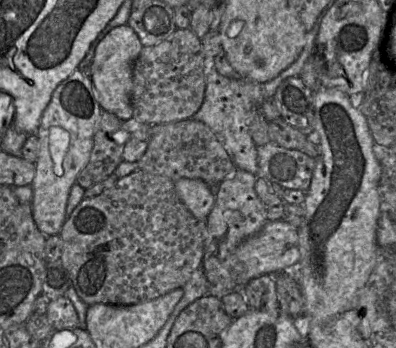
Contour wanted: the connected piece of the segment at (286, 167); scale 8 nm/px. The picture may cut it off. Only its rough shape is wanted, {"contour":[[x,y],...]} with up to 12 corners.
{"contour":[[271,141],[257,150],[257,177],[308,191],[315,158]]}

